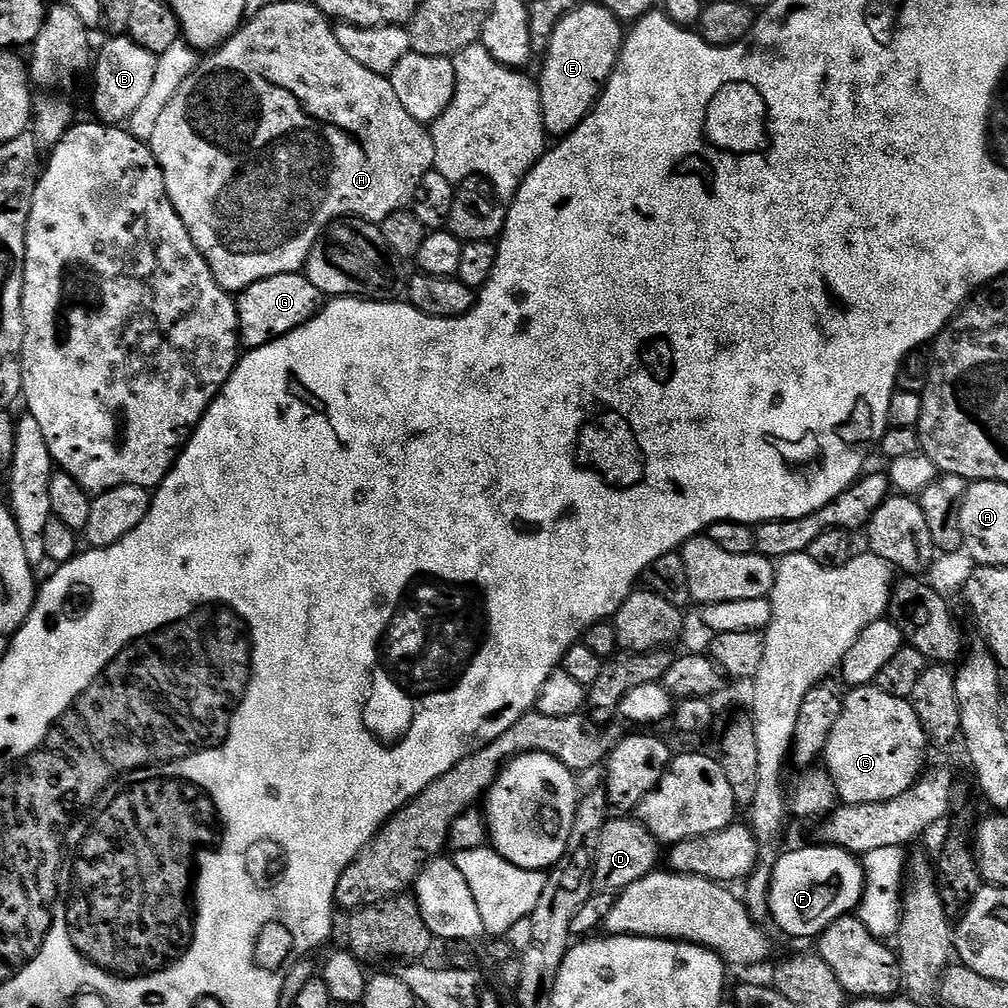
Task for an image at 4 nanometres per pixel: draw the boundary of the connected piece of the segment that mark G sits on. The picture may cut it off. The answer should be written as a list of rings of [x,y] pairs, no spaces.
[[[294,272],[278,274],[274,278],[262,278],[262,282],[254,282],[239,293],[237,300],[240,301],[236,304],[236,332],[240,335],[241,349],[244,350],[261,348],[294,330],[304,327],[306,322],[310,322],[316,317],[322,304],[321,297],[307,285],[301,275]]]

